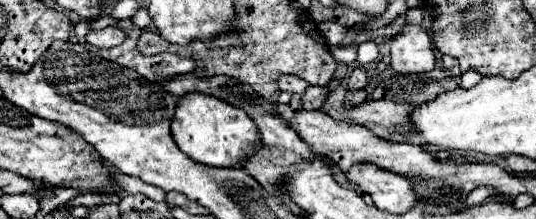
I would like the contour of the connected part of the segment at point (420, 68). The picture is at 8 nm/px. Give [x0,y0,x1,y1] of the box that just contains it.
[391,24,435,74]

